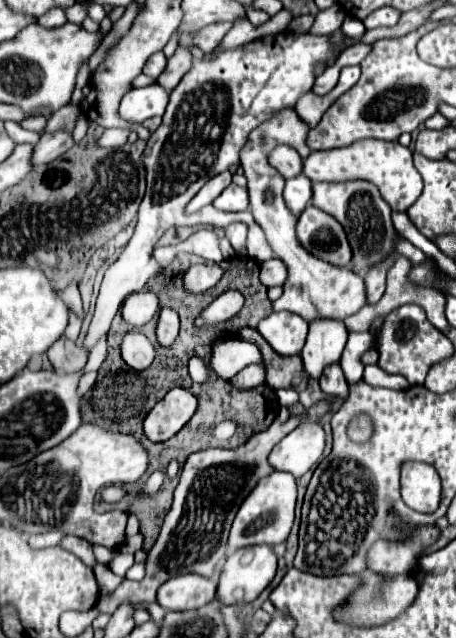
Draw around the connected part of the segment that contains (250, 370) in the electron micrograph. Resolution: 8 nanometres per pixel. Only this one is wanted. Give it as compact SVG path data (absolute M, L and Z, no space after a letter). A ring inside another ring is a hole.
M246 367L236 375L236 379L232 383L238 387L244 387L244 389L250 389L250 387L260 385L262 381L264 381L264 377L262 377L262 371L258 367Z

